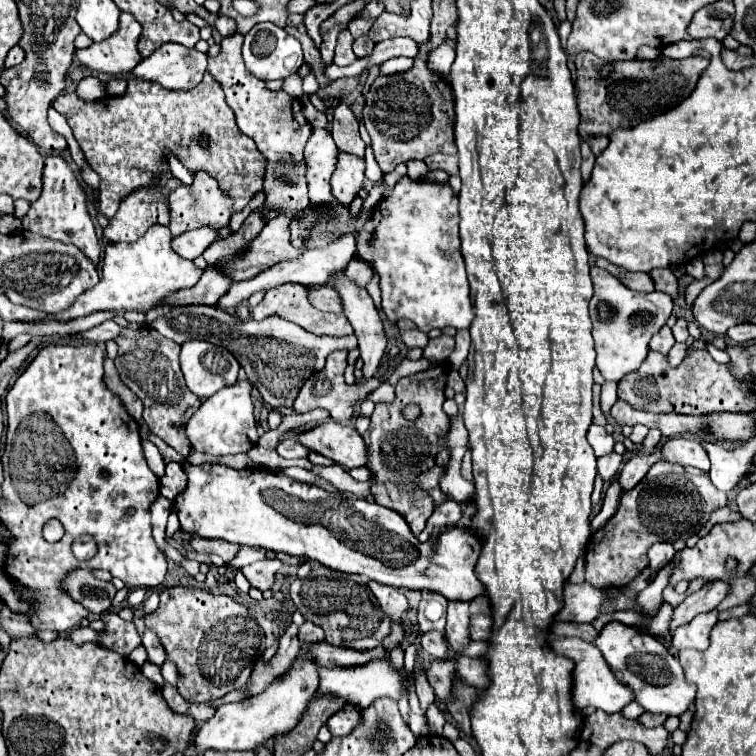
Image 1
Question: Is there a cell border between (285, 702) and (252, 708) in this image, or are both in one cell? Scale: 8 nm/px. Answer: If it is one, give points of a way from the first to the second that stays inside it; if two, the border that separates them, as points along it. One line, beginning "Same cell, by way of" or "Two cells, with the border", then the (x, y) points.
Same cell, by way of (269, 704)

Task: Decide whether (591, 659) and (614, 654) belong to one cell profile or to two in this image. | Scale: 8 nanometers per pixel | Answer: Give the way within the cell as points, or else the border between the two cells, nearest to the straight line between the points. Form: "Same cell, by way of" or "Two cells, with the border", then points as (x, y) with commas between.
Two cells, with the border (592, 642), (603, 654), (613, 675), (622, 684), (629, 686), (629, 689), (633, 692), (634, 700)

